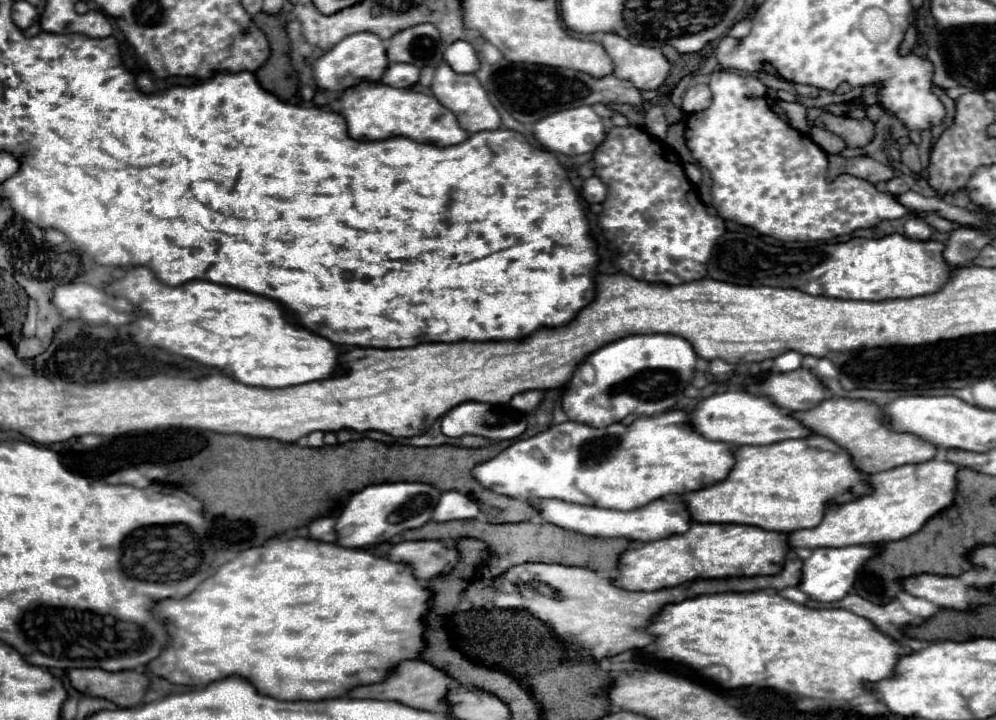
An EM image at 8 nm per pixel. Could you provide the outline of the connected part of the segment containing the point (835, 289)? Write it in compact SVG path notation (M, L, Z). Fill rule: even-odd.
M727 231L721 237L709 261L709 277L735 285L793 287L811 295L825 293L837 299L887 301L937 293L953 273L953 267L943 257L945 243L921 243L899 233L881 239L853 237L845 243L819 243L811 249L771 245L755 231Z

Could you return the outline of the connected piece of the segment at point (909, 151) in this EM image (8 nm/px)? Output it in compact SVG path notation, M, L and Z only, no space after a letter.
M909 143L907 147L901 149L901 161L903 161L911 171L915 171L915 173L921 173L921 171L923 171L915 143Z

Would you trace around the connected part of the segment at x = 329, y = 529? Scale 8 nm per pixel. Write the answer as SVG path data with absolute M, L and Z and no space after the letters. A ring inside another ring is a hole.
M333 517L315 519L309 525L309 537L317 539L317 541L323 541L323 543L333 543L337 539L337 535L335 535L335 519Z

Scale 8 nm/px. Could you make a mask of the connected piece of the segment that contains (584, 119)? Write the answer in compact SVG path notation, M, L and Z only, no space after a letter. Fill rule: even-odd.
M575 107L575 109L565 109L557 111L553 115L547 115L545 119L537 121L533 125L535 137L541 145L545 145L549 151L563 153L563 155L583 155L591 153L599 147L599 143L605 139L605 127L601 117L593 111L593 107Z

